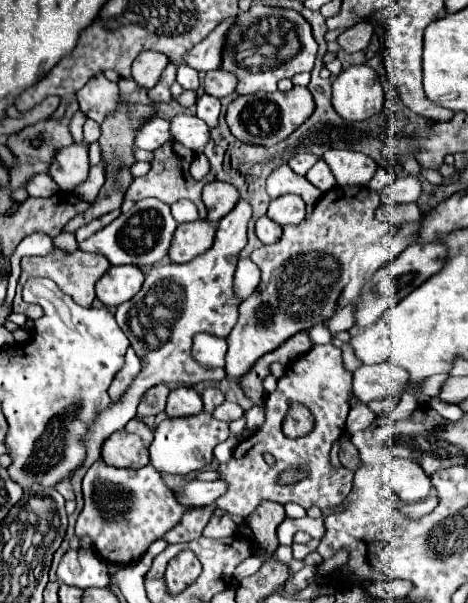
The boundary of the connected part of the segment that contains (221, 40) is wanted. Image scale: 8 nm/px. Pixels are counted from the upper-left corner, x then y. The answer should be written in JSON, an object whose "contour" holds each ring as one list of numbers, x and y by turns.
{"contour":[[229,17,217,25,211,35,207,35,205,41,201,41,197,47,193,47,187,55,185,61,197,71,213,71,221,67,221,51,225,47,225,35,229,35,229,27,237,23,237,17]]}

